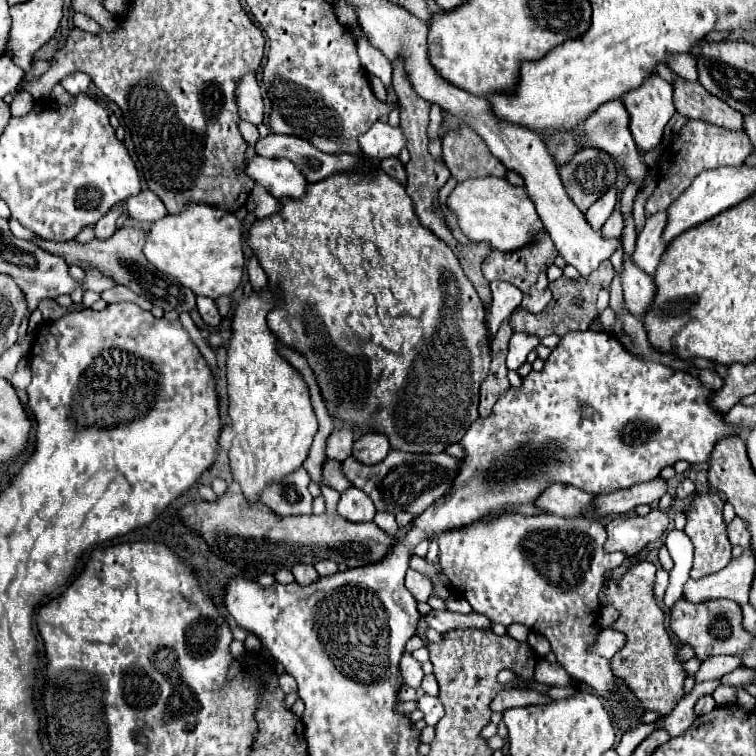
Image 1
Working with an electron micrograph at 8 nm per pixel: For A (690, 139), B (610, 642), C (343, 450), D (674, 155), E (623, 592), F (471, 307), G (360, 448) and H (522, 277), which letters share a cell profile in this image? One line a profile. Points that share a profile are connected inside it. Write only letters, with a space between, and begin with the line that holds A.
A D
B
C
E
F
G
H

